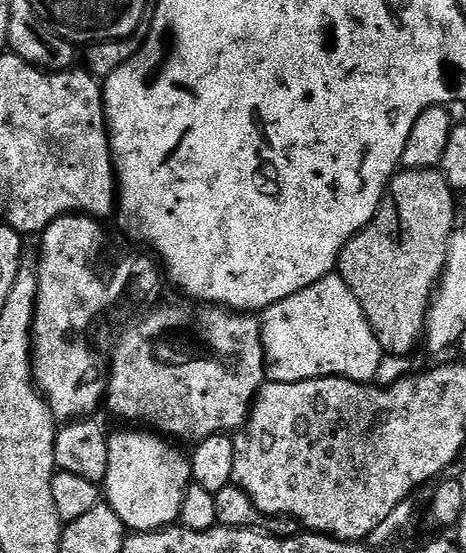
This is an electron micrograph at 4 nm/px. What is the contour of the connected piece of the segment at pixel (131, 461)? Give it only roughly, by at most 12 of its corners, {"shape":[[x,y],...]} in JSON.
{"shape":[[148,429],[108,441],[106,502],[129,532],[179,520],[192,461]]}

